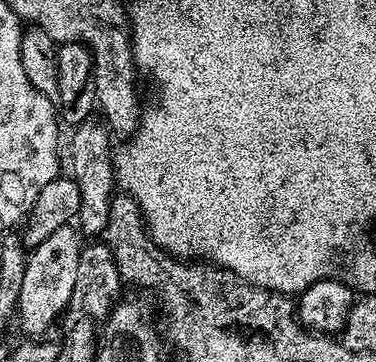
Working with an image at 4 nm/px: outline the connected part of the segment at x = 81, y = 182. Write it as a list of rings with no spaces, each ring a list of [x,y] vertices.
[[[87,120],[73,127],[70,138],[70,171],[76,187],[80,188],[80,208],[76,226],[87,239],[94,240],[105,235],[108,224],[108,208],[111,198],[116,194],[114,176],[114,155],[112,153],[112,134],[101,121]]]

